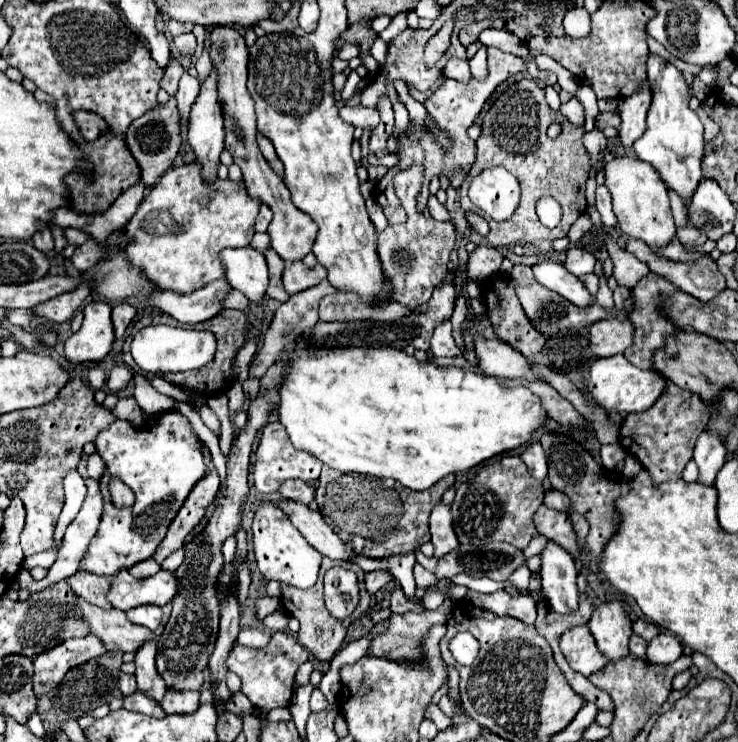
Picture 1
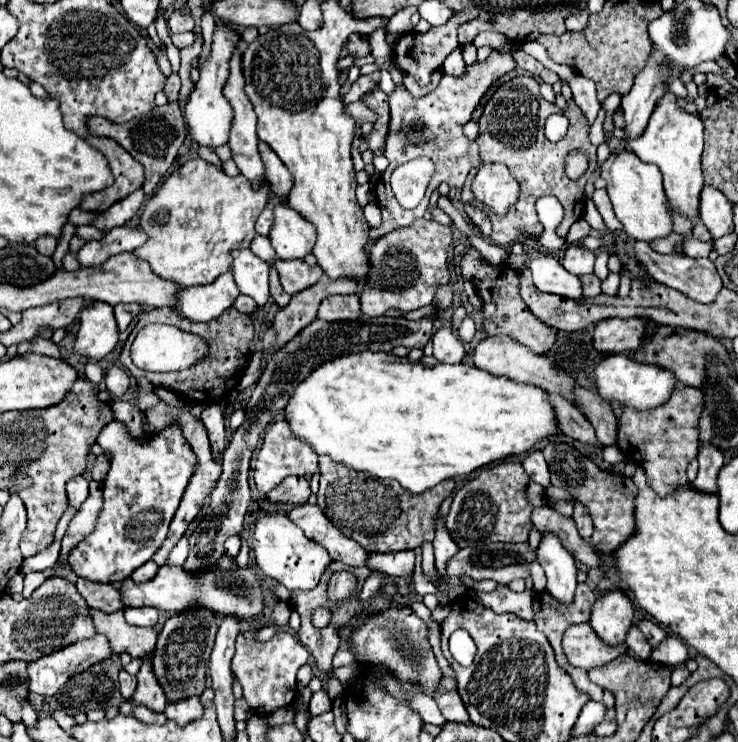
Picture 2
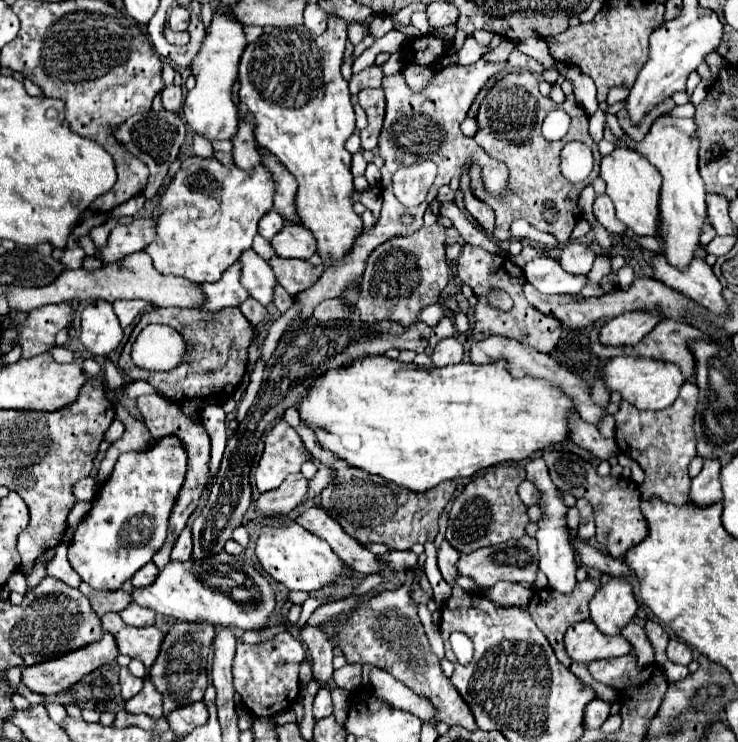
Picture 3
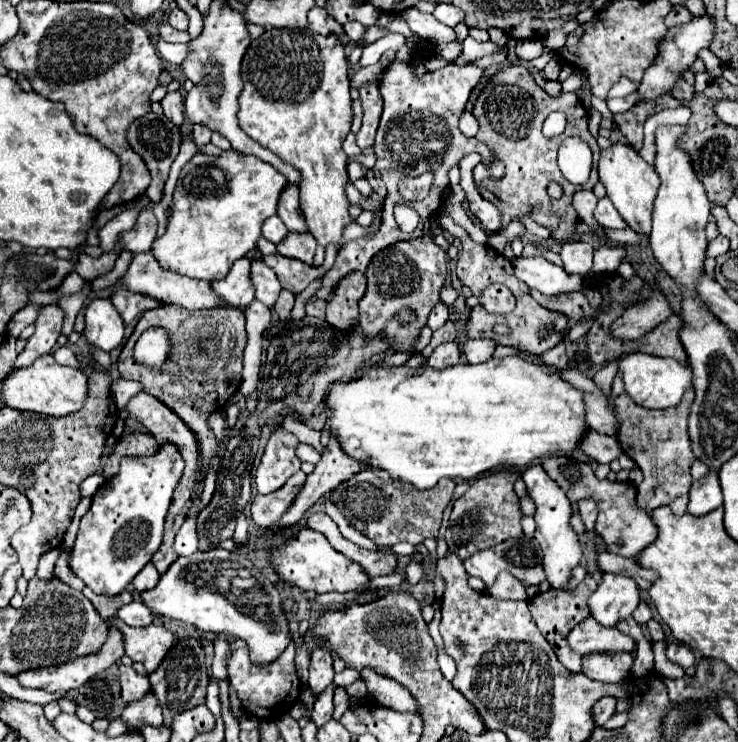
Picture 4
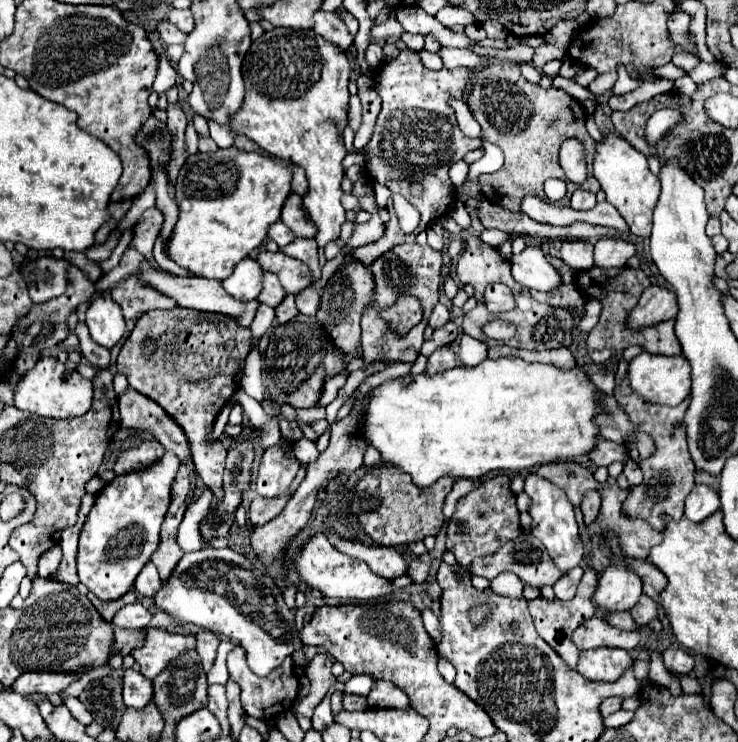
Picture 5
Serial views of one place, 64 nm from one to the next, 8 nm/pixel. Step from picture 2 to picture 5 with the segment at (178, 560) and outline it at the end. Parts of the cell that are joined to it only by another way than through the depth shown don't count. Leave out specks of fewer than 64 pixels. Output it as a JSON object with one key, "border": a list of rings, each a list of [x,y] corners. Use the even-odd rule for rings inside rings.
{"border":[[[206,488],[204,494],[188,506],[184,520],[180,524],[180,530],[178,530],[178,544],[180,544],[180,548],[184,548],[184,552],[194,552],[194,550],[202,548],[200,522],[208,514],[210,500],[212,500],[212,492],[208,492],[208,488]]]}

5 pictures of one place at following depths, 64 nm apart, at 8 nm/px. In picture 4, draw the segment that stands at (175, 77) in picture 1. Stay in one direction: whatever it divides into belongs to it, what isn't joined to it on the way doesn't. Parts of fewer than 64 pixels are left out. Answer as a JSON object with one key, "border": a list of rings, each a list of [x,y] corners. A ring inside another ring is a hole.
{"border":[[[178,90],[168,92],[160,104],[162,104],[162,108],[164,108],[166,118],[172,120],[172,124],[180,128],[180,126],[184,124],[184,106],[182,106],[182,96],[180,96],[180,92],[178,92]]]}

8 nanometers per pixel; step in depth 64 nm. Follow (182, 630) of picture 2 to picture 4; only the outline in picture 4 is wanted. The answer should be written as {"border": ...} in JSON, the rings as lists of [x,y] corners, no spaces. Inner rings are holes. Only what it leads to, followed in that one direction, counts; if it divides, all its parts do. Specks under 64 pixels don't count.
{"border":[[[180,638],[180,644],[164,658],[164,664],[152,676],[148,676],[152,684],[152,692],[158,698],[162,712],[164,712],[164,726],[172,726],[172,718],[180,712],[186,712],[194,706],[204,704],[206,700],[206,686],[210,682],[206,672],[206,652],[202,638]]]}

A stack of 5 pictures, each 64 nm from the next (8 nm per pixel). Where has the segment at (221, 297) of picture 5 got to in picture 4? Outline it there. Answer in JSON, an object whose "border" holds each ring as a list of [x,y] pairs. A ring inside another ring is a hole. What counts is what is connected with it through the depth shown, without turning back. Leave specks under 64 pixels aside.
{"border":[[[150,252],[136,254],[132,264],[130,264],[130,270],[126,272],[126,276],[122,280],[118,280],[112,288],[108,288],[108,292],[114,294],[120,288],[128,288],[132,292],[144,292],[148,296],[154,296],[154,298],[166,302],[166,304],[176,304],[176,306],[182,306],[186,310],[230,306],[230,304],[224,304],[224,300],[220,300],[220,296],[216,296],[216,292],[212,290],[212,282],[208,282],[208,280],[192,280],[188,276],[180,276],[176,272],[162,270],[160,264],[156,262],[156,258]]]}

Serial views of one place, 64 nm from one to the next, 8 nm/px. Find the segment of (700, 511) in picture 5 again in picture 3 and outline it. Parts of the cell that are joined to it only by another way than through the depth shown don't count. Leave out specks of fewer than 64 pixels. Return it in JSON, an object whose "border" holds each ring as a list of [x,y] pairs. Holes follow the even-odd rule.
{"border":[[[704,460],[702,472],[692,480],[690,488],[690,500],[698,508],[706,508],[712,504],[722,502],[722,490],[720,490],[720,462],[718,460]]]}

